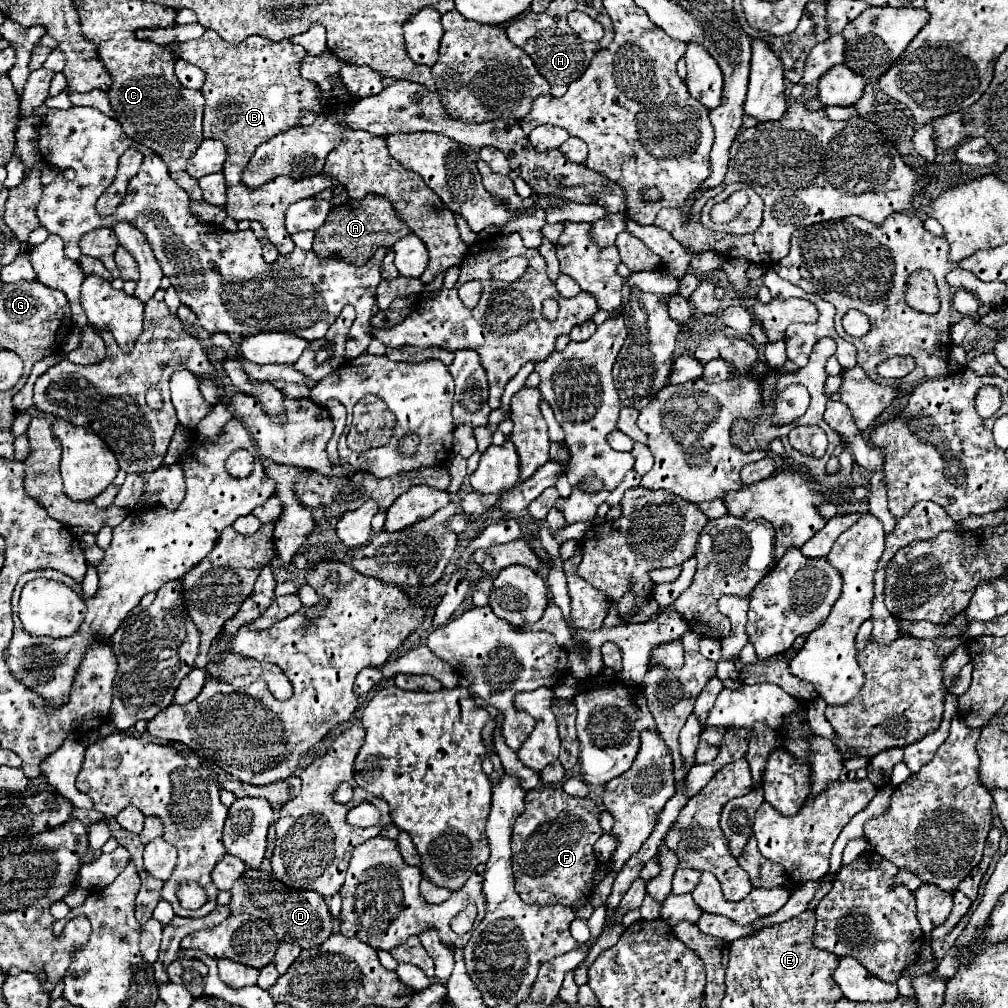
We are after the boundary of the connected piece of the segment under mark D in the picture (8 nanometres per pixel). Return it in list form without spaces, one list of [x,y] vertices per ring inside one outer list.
[[[252,868],[244,872],[244,878],[240,878],[240,882],[232,888],[230,908],[232,914],[246,912],[266,920],[274,928],[278,942],[296,942],[300,948],[316,948],[334,934],[334,920],[328,912],[326,900],[320,898],[320,894],[312,890],[292,890],[278,882],[270,872]]]

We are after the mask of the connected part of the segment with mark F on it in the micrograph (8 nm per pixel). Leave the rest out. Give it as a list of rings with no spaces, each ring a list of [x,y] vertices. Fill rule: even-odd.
[[[544,786],[526,794],[526,810],[518,816],[514,834],[512,834],[512,854],[514,854],[514,878],[516,892],[524,902],[536,904],[564,904],[574,906],[584,894],[586,886],[590,886],[592,872],[598,866],[594,856],[594,842],[602,836],[602,828],[598,824],[600,806],[590,798],[572,798],[564,794],[560,786]]]

